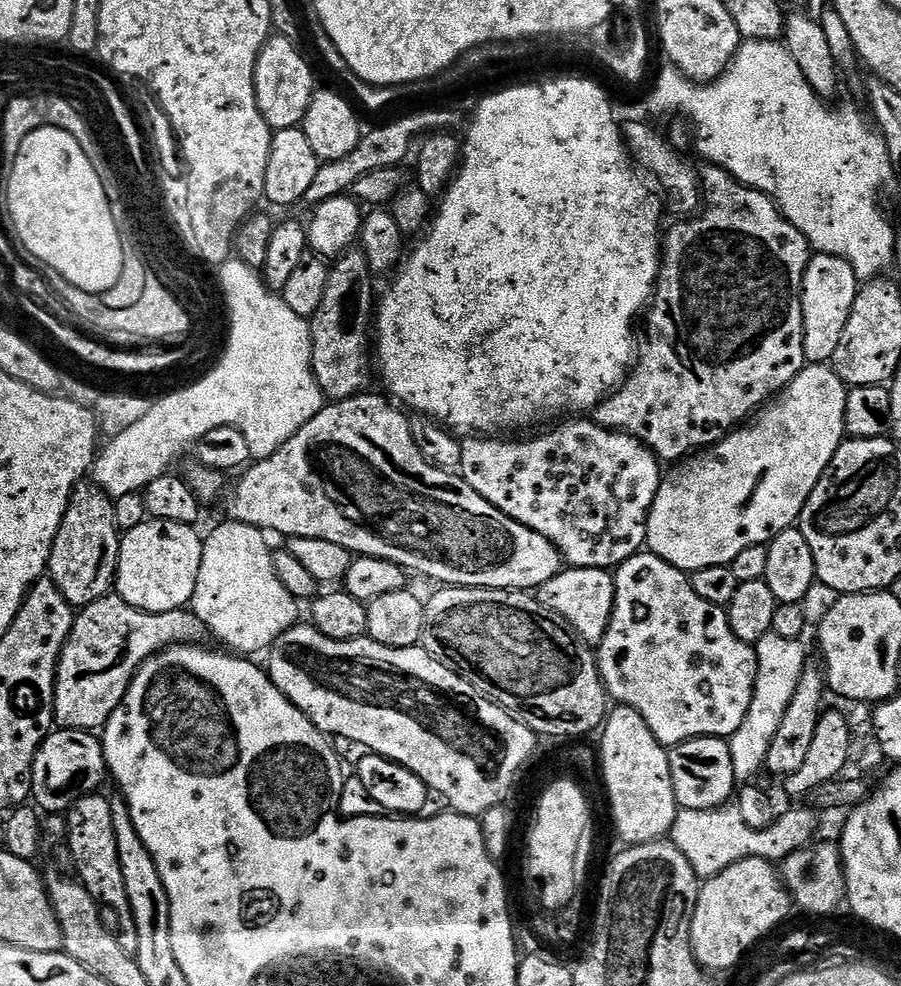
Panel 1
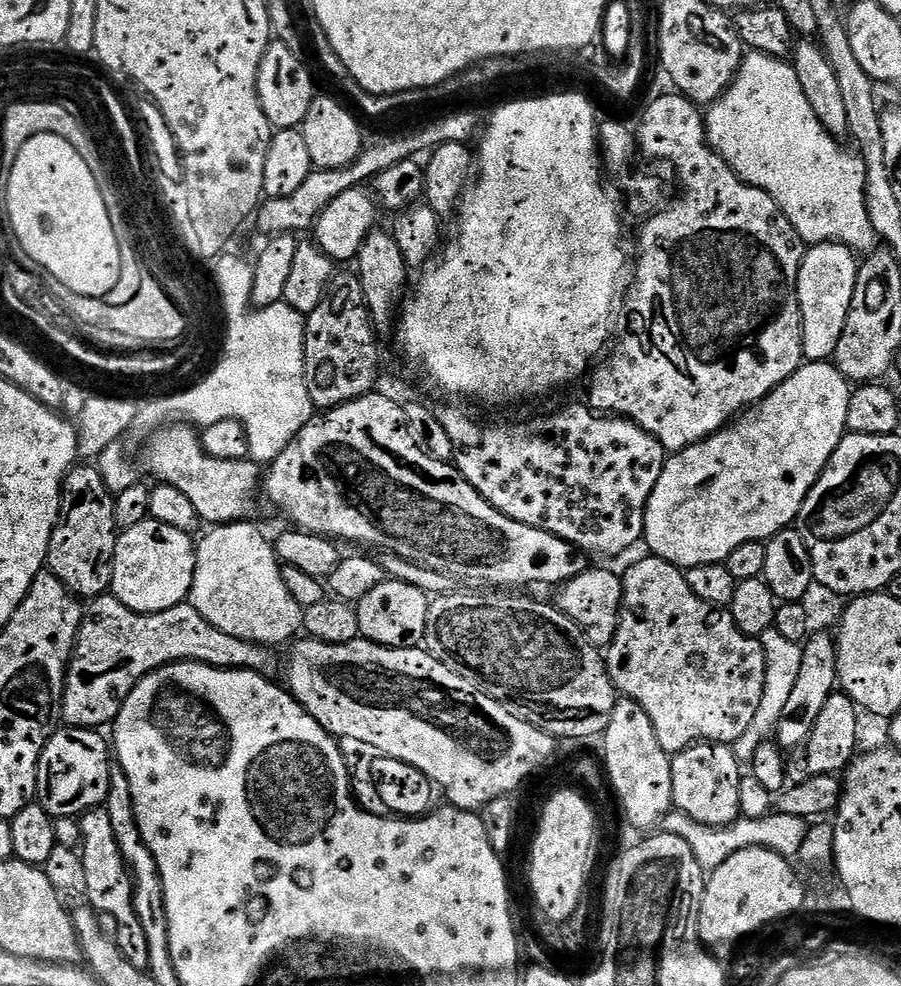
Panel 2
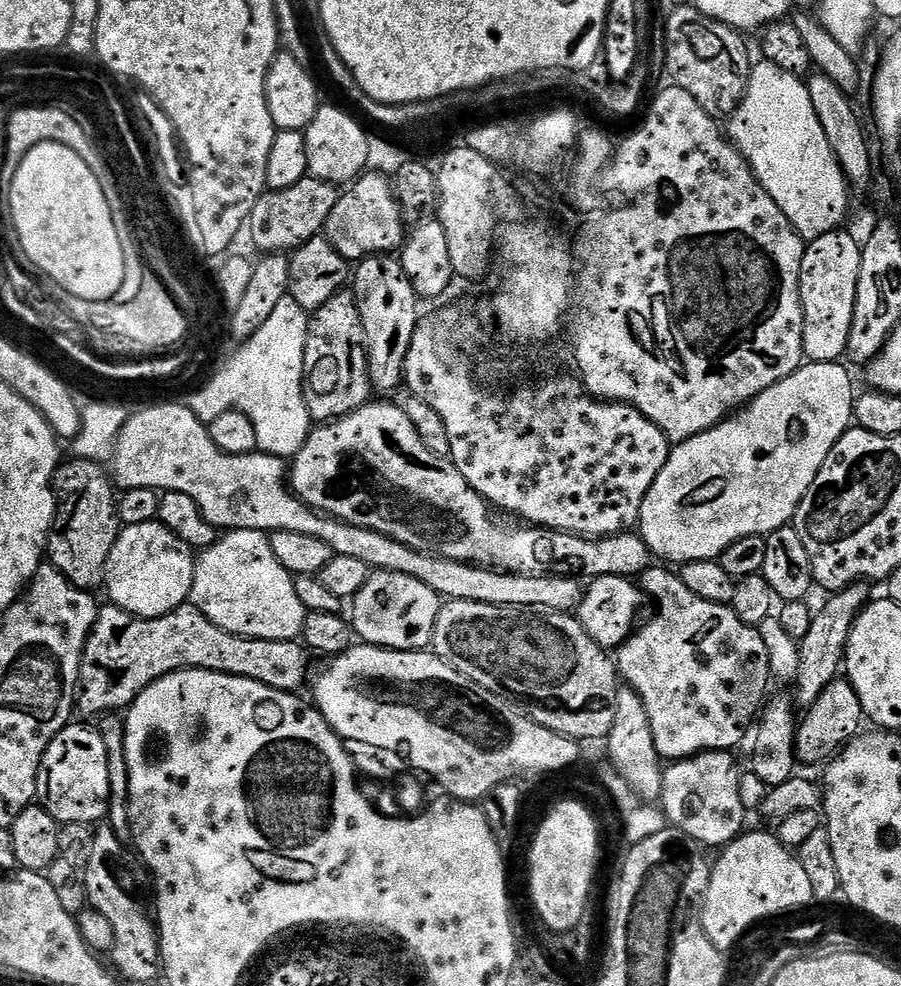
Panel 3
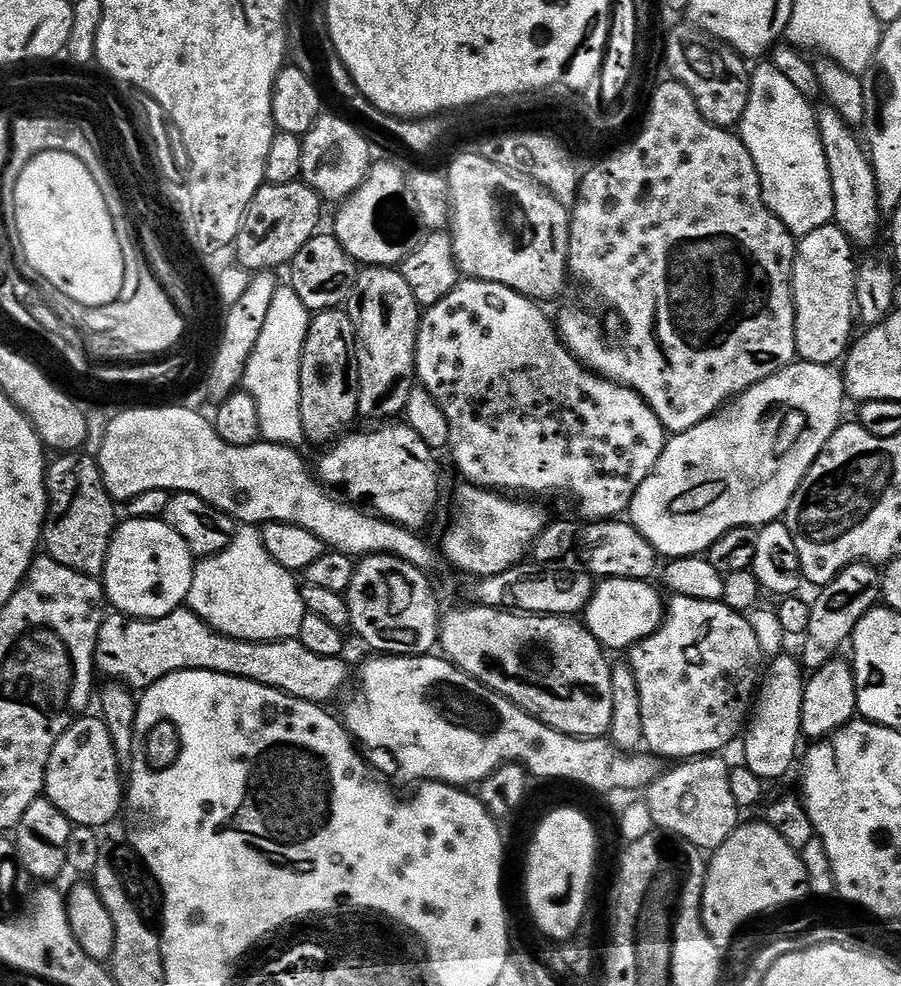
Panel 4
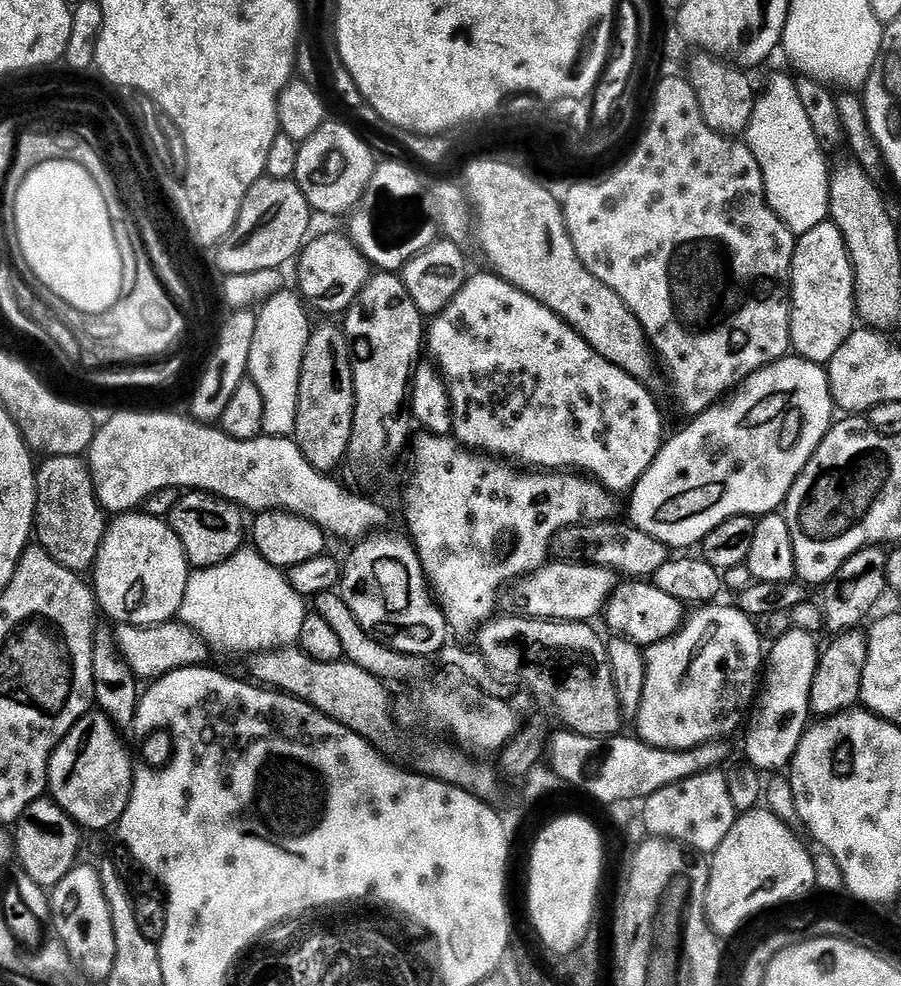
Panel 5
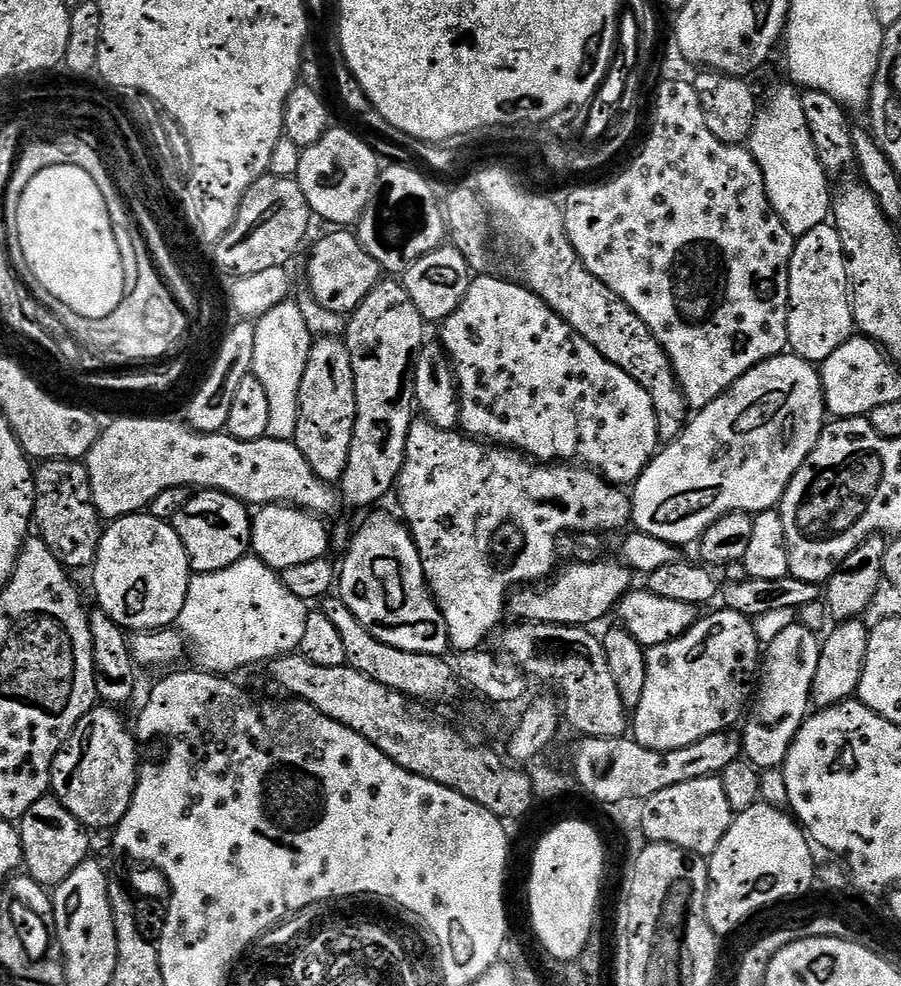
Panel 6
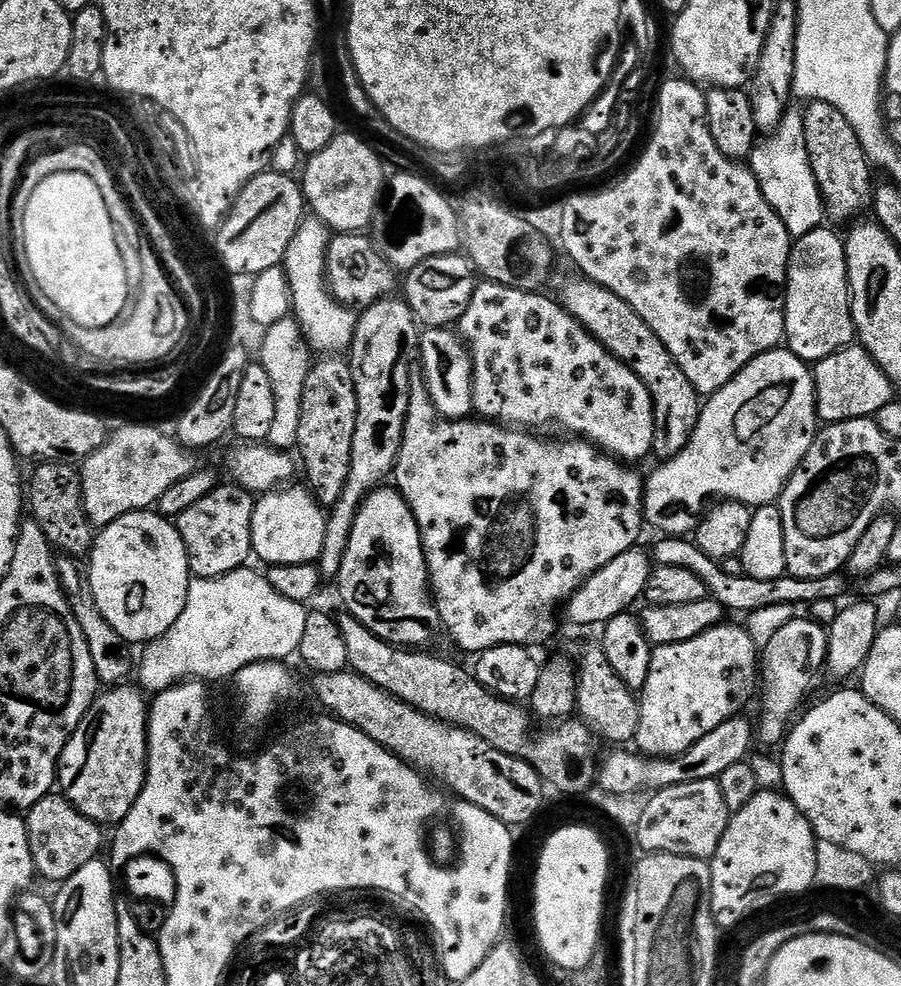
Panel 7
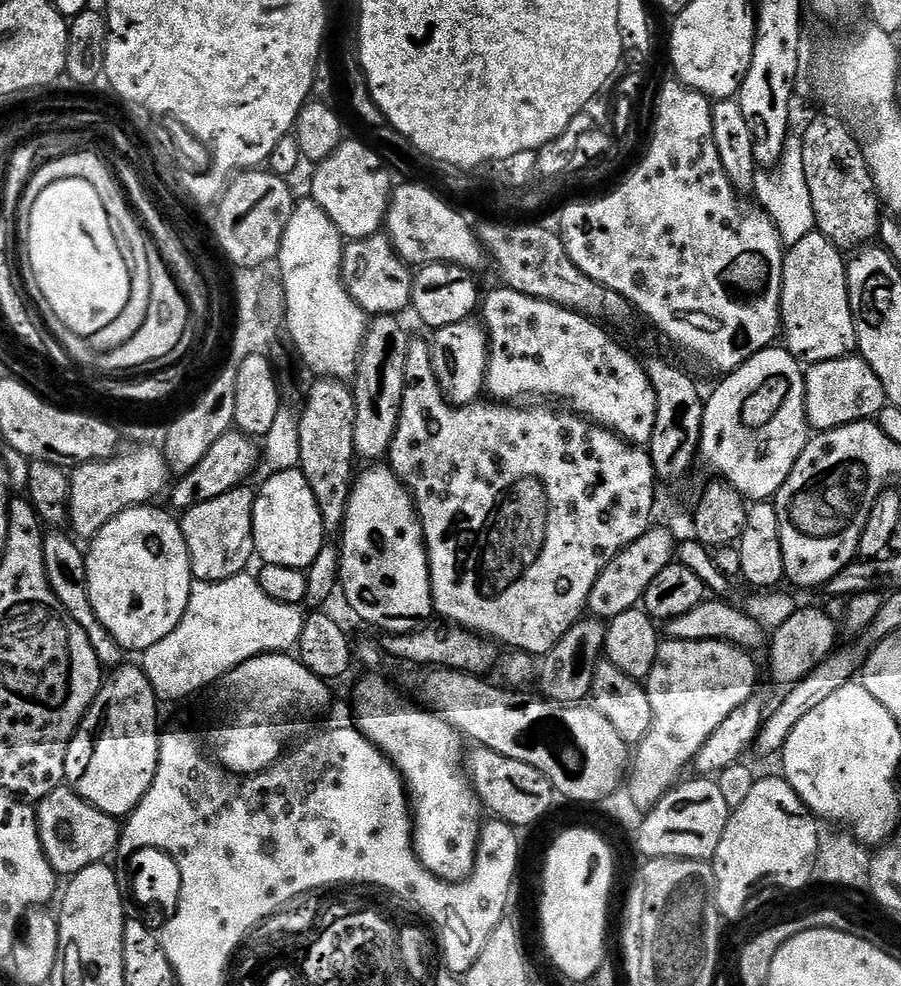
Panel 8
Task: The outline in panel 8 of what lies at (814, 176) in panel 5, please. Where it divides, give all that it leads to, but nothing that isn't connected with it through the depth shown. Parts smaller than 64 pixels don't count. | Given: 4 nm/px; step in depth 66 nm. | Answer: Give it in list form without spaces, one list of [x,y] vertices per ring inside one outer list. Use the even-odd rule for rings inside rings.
[[[789,138],[784,146],[784,153],[779,164],[767,171],[757,171],[754,181],[755,203],[764,209],[764,213],[772,219],[776,227],[776,236],[784,243],[784,246],[791,246],[802,242],[813,232],[816,227],[814,218],[814,202],[810,202],[810,186],[806,186],[806,170],[802,166],[802,146],[800,140]]]

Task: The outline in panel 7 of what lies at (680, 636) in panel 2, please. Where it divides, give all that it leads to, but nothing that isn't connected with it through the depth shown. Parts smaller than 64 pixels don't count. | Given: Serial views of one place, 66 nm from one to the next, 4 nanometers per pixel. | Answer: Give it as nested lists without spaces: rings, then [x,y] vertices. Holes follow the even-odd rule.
[[[721,622],[707,628],[698,638],[678,642],[661,648],[653,647],[650,674],[646,686],[639,693],[640,717],[636,731],[635,747],[650,757],[680,756],[690,750],[700,738],[709,734],[727,719],[741,715],[748,703],[753,703],[758,692],[758,644],[744,628]]]

